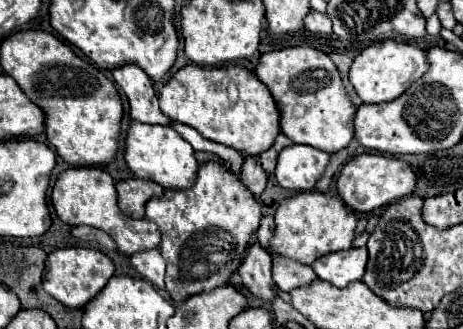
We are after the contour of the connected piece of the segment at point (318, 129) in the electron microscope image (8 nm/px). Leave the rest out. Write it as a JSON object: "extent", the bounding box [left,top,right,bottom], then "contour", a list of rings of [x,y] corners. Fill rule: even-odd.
{"extent":[256,46,356,154],"contour":[[[290,46],[290,48],[276,50],[276,52],[266,52],[266,54],[262,54],[262,58],[256,66],[256,76],[270,88],[270,92],[272,92],[278,108],[280,108],[282,132],[292,142],[308,144],[308,146],[324,150],[328,154],[334,154],[334,152],[338,152],[350,144],[350,140],[354,138],[356,108],[350,102],[350,96],[346,94],[340,72],[328,54],[324,54],[316,48],[310,48],[310,46]]]}

